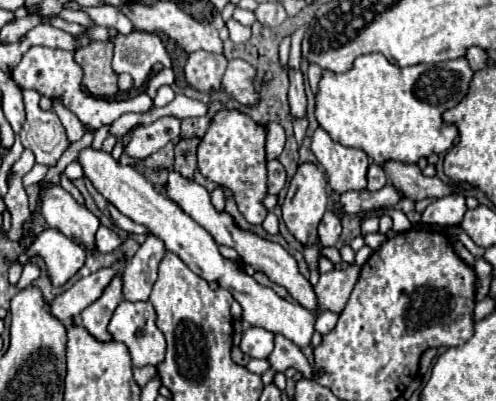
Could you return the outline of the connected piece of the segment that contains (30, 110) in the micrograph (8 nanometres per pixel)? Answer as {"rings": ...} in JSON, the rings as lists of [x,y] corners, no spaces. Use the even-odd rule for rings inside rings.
{"rings":[[[22,90],[22,98],[26,106],[26,124],[20,132],[22,146],[34,152],[38,164],[56,166],[64,150],[70,146],[66,130],[52,110],[44,112],[38,106],[40,94],[36,90]]]}

